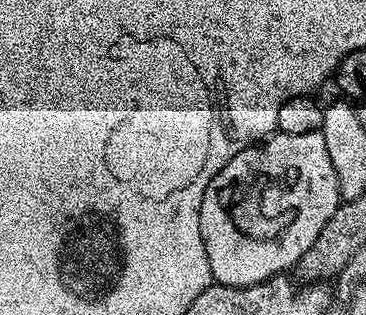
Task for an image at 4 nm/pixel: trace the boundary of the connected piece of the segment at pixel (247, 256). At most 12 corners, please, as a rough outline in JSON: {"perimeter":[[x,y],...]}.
{"perimeter":[[321,131],[235,154],[203,194],[214,281],[288,273],[342,203]]}

